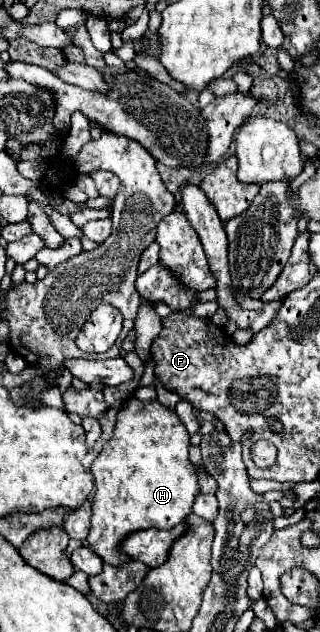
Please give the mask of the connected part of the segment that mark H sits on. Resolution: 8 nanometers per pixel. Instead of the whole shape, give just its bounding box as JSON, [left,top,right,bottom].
[87,398,199,566]

